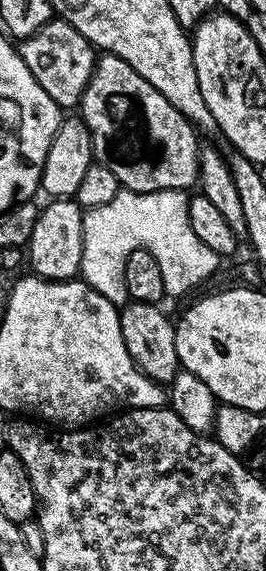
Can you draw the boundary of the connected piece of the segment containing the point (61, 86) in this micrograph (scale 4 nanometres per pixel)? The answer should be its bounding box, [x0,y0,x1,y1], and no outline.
[19,16,99,107]

